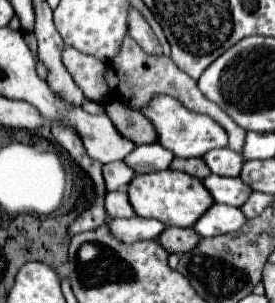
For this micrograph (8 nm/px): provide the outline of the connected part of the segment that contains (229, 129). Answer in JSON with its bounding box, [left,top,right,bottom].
[104,36,246,154]

